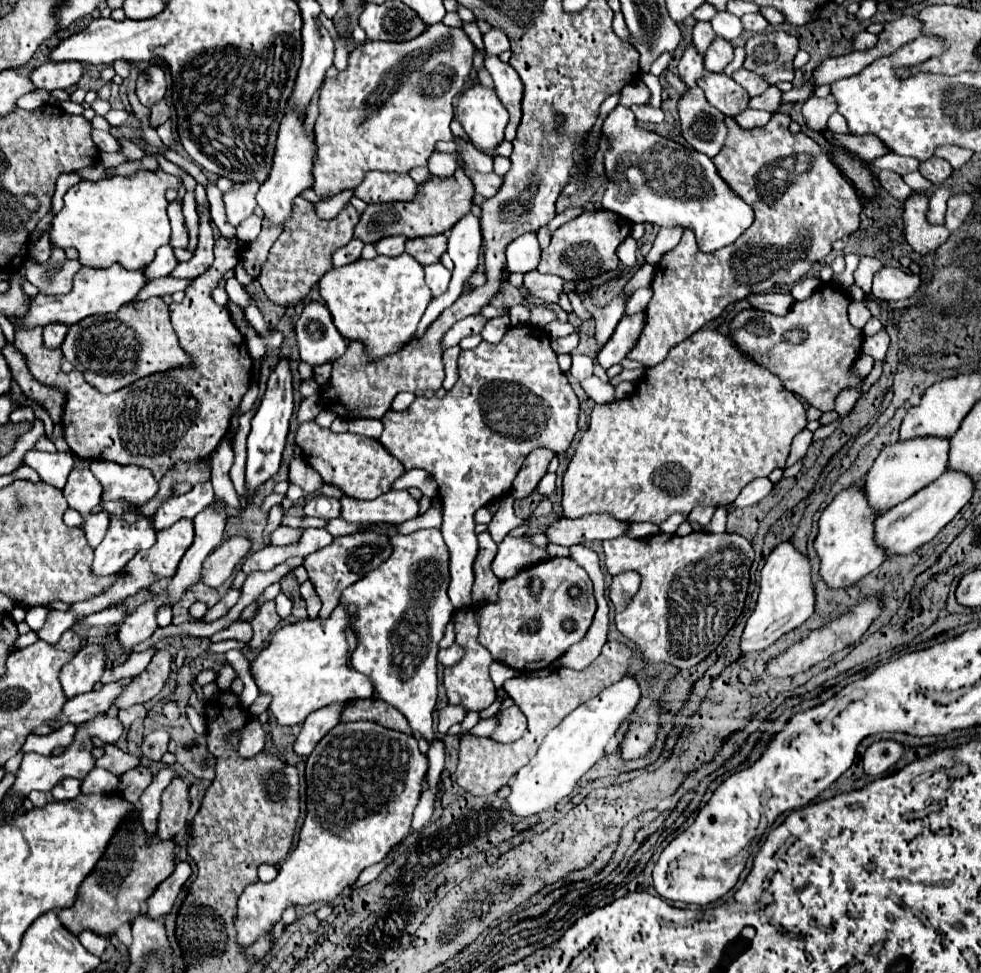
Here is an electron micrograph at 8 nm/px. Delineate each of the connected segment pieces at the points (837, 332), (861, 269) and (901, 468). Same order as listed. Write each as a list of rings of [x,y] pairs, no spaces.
[[[823,283],[809,299],[795,301],[783,317],[773,313],[761,315],[755,309],[741,311],[731,321],[729,331],[735,343],[763,367],[771,369],[771,373],[779,375],[791,393],[807,399],[809,405],[825,413],[833,411],[835,399],[843,389],[853,389],[865,379],[851,373],[861,355],[863,333],[847,319],[849,301],[849,295],[837,289],[835,283]]]
[[[861,257],[861,263],[859,263],[857,271],[853,273],[853,277],[855,277],[855,285],[861,287],[865,295],[871,293],[871,279],[873,279],[875,271],[881,269],[881,267],[883,265],[881,265],[879,259],[875,259],[875,257]]]
[[[913,437],[887,445],[863,479],[869,503],[873,503],[873,507],[881,513],[889,511],[897,503],[909,499],[909,495],[917,493],[921,487],[935,481],[947,469],[947,459],[949,437]]]

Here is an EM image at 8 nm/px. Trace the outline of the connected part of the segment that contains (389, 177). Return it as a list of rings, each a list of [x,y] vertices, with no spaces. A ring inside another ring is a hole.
[[[369,173],[355,189],[355,197],[365,203],[389,203],[389,201],[413,201],[417,195],[417,183],[409,175],[399,173]]]

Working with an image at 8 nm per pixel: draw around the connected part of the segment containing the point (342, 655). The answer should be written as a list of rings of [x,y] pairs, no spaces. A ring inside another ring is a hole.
[[[339,605],[327,619],[303,619],[297,623],[289,623],[281,629],[277,629],[269,641],[269,645],[265,649],[259,651],[259,655],[255,657],[255,661],[251,663],[251,671],[253,677],[257,681],[257,687],[261,693],[269,693],[273,697],[269,713],[273,713],[277,717],[279,725],[299,725],[307,719],[309,713],[321,709],[321,707],[329,707],[329,705],[337,705],[337,703],[345,703],[345,701],[353,701],[353,699],[369,699],[373,697],[373,683],[369,677],[361,675],[359,671],[353,669],[351,665],[351,653],[355,649],[357,643],[357,635],[351,627],[351,615],[355,611],[349,611],[349,605]]]

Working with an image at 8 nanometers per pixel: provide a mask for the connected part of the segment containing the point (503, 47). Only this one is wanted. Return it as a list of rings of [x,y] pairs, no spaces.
[[[491,27],[485,35],[483,35],[483,41],[485,41],[485,49],[489,55],[499,55],[503,51],[509,51],[509,39],[503,31],[499,31],[497,27]]]

